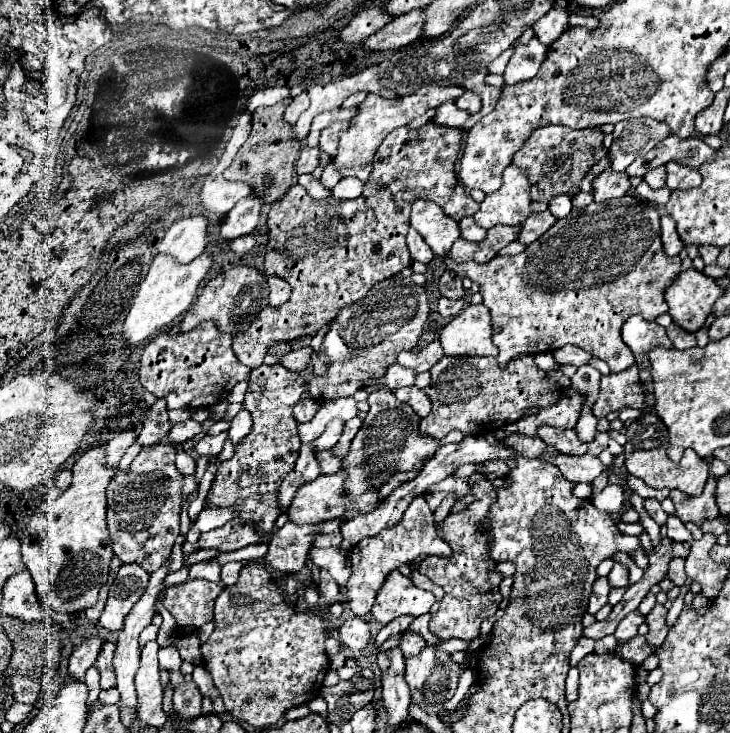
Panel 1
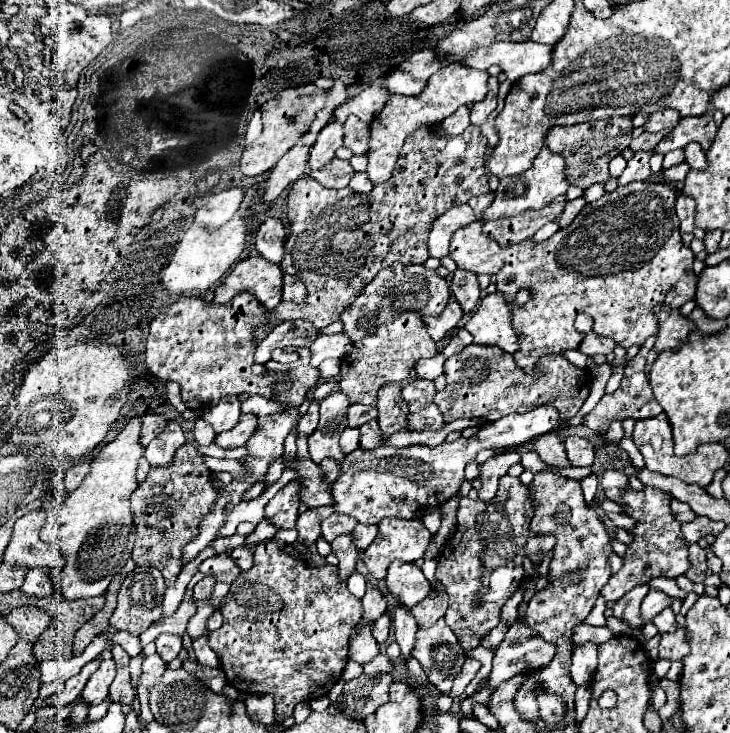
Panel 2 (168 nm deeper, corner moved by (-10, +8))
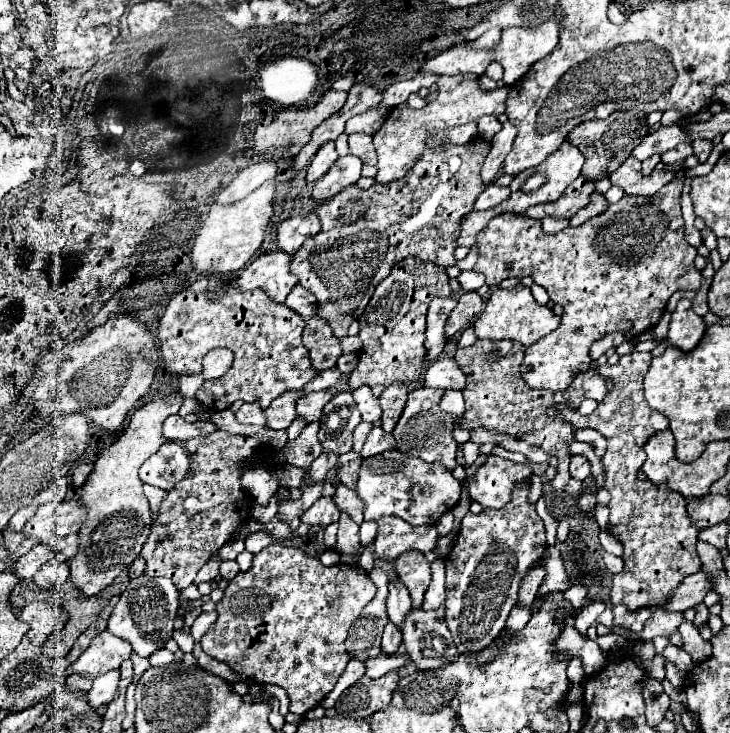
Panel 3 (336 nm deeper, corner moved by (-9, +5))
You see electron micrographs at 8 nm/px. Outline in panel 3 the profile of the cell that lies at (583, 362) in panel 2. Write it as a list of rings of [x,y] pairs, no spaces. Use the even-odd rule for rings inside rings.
[[[630,353],[620,357],[616,365],[598,366],[596,372],[610,379],[614,387],[604,397],[604,401],[598,403],[592,415],[584,417],[576,409],[570,409],[566,405],[558,407],[560,415],[566,417],[566,423],[570,423],[572,427],[590,427],[600,431],[608,439],[608,451],[602,457],[602,463],[606,467],[604,487],[612,495],[608,503],[608,531],[624,547],[624,571],[614,577],[610,599],[612,605],[624,603],[630,611],[642,607],[662,607],[662,603],[666,603],[666,597],[670,597],[670,591],[674,591],[674,587],[678,587],[678,583],[682,583],[686,575],[692,575],[702,567],[696,553],[700,529],[692,525],[692,519],[686,511],[686,497],[668,489],[658,489],[654,483],[636,477],[646,461],[646,439],[650,439],[650,435],[656,435],[658,431],[668,429],[668,419],[662,413],[654,411],[646,403],[642,393],[642,379],[648,371],[650,359],[650,353]]]

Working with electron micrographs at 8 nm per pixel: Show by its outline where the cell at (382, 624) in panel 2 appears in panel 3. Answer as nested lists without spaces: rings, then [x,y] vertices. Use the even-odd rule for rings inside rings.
[[[388,623],[386,629],[384,629],[384,637],[382,637],[382,653],[394,655],[394,653],[398,651],[400,643],[402,643],[402,633],[400,633],[400,629],[394,627],[392,623]]]

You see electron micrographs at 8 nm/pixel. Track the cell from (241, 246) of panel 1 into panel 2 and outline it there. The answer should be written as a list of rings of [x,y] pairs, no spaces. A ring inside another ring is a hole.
[[[267,218],[255,232],[255,248],[259,254],[269,260],[279,264],[283,258],[283,246],[285,246],[285,226],[277,218]]]

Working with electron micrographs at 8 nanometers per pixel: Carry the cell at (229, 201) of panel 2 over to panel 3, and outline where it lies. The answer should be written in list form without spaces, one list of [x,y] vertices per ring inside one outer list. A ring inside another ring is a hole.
[[[260,157],[238,173],[238,177],[218,195],[216,203],[220,205],[236,203],[242,197],[250,195],[254,189],[258,189],[264,181],[274,179],[276,173],[278,173],[278,161],[274,157]]]

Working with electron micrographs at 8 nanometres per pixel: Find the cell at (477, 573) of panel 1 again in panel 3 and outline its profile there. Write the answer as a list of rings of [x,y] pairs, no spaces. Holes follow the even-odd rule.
[[[518,485],[514,489],[512,501],[502,509],[484,509],[480,515],[468,511],[462,519],[456,545],[446,557],[446,625],[452,631],[460,653],[478,653],[500,635],[512,607],[518,603],[518,585],[522,577],[542,559],[546,551],[544,523],[538,517],[534,505],[526,501],[528,489],[528,485]]]

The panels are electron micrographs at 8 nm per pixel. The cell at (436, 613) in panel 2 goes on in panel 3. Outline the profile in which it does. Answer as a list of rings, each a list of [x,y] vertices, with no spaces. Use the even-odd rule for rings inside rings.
[[[436,559],[432,563],[432,581],[428,585],[428,591],[426,591],[426,597],[424,597],[424,609],[436,609],[436,607],[442,607],[444,605],[444,561],[442,559]]]

